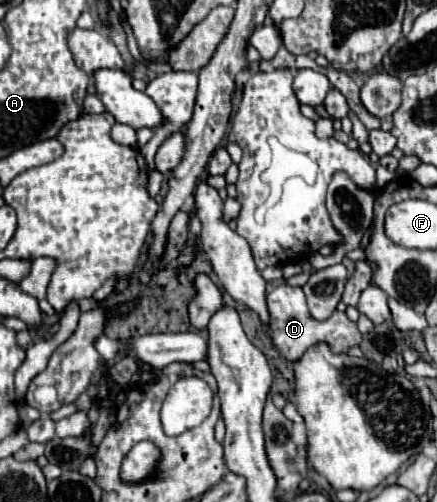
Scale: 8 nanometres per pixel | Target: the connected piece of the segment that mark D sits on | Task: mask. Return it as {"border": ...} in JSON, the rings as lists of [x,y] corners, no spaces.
{"border":[[[280,285],[272,289],[266,297],[268,303],[268,313],[270,313],[270,323],[268,323],[268,337],[276,351],[290,363],[296,363],[306,349],[310,349],[316,343],[328,343],[332,353],[346,353],[348,349],[360,345],[362,333],[358,331],[356,323],[352,323],[346,313],[334,311],[326,321],[316,321],[306,305],[306,297],[302,287],[290,287],[290,285]]]}

